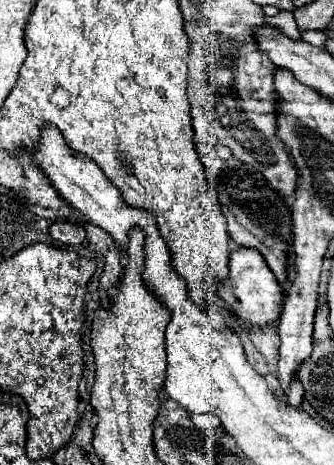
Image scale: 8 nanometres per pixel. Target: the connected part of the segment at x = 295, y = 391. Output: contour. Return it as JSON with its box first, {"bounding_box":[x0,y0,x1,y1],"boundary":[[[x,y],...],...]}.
{"bounding_box":[286,378,304,408],"boundary":[[[294,378],[294,382],[290,384],[290,390],[286,392],[286,402],[288,402],[290,406],[296,406],[296,408],[300,408],[300,406],[302,406],[302,396],[304,396],[302,384],[298,382],[298,378]]]}

